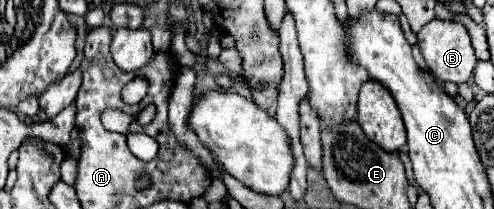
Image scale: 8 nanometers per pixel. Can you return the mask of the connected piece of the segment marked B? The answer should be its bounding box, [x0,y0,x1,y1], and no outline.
[418,20,476,84]

